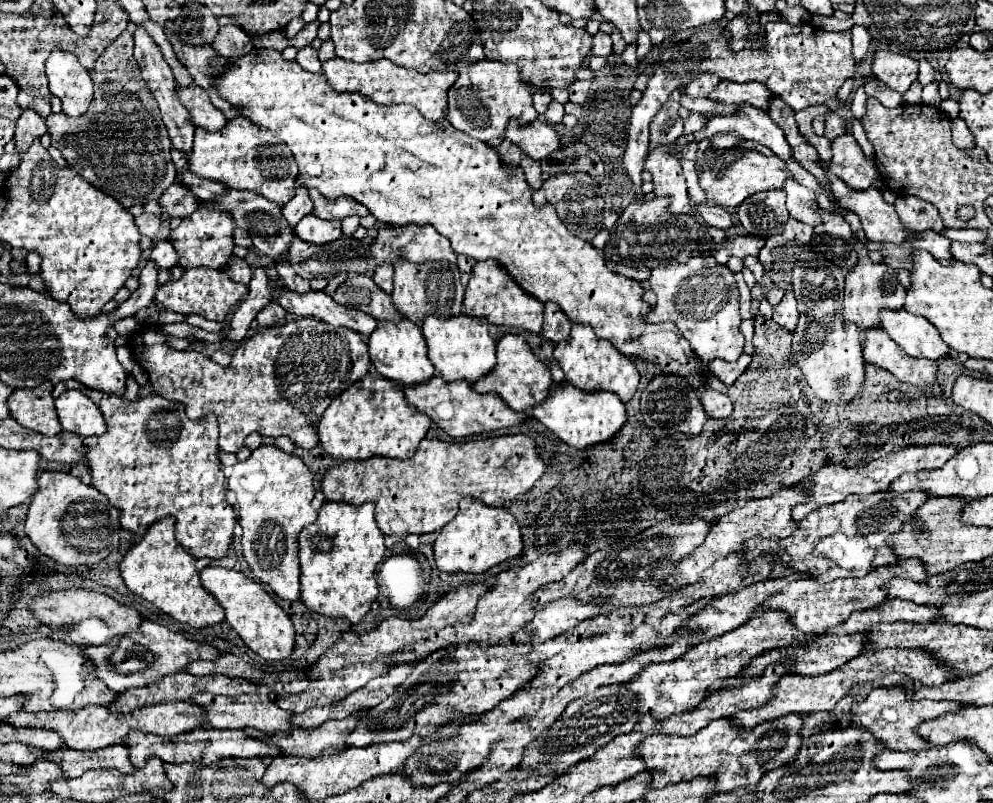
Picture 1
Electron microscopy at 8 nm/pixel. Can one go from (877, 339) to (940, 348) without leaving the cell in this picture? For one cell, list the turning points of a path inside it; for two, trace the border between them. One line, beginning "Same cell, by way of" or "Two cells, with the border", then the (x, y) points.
Two cells, with the border (882, 328), (893, 338), (893, 341), (895, 343), (898, 343), (898, 346), (901, 346), (901, 349), (905, 351), (907, 355), (916, 358), (940, 360)

